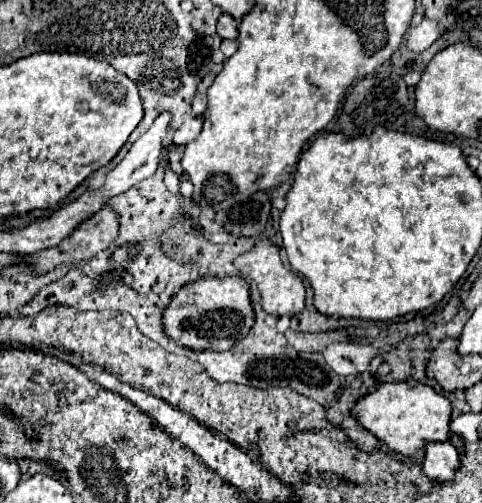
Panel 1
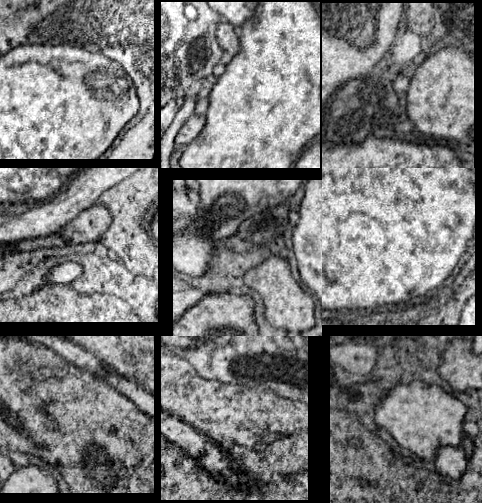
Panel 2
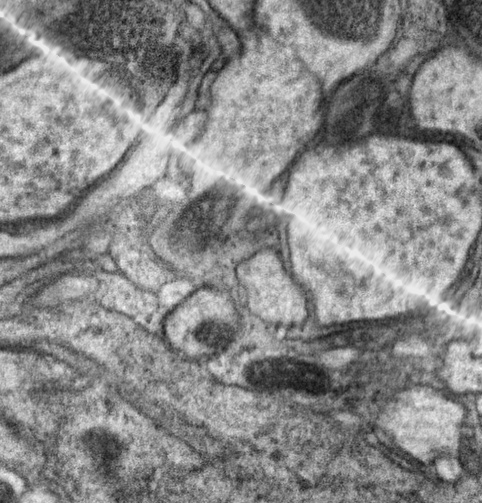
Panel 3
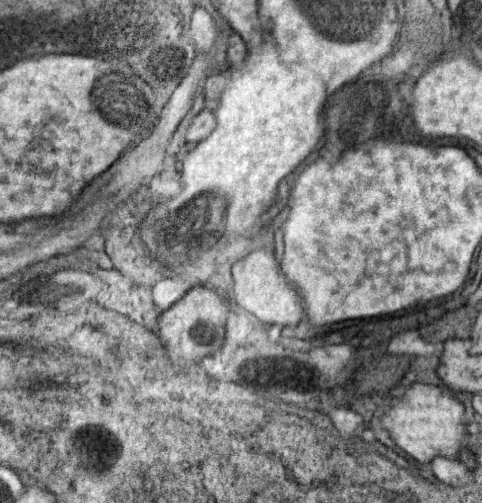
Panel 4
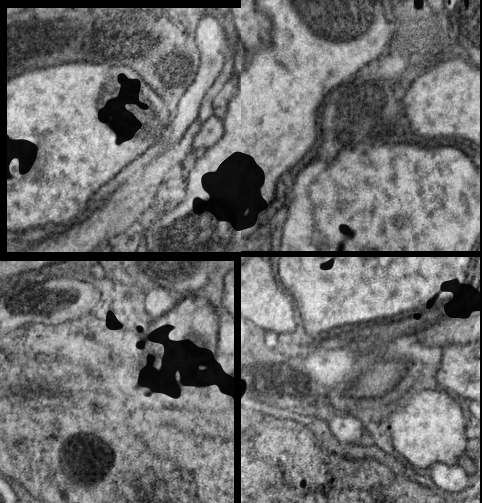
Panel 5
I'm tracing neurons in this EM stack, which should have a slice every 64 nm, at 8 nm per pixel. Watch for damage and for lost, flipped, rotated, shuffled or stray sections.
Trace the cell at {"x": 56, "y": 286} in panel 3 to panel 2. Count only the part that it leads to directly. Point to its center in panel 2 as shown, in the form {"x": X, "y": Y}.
{"x": 63, "y": 275}

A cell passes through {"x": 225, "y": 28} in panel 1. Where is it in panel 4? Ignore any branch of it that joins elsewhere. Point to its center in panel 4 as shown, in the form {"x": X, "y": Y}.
{"x": 237, "y": 52}

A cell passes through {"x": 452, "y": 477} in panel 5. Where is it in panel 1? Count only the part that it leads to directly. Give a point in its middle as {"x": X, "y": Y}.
{"x": 441, "y": 459}

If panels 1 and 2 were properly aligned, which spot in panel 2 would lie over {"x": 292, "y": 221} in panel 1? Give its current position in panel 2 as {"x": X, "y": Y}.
{"x": 303, "y": 233}

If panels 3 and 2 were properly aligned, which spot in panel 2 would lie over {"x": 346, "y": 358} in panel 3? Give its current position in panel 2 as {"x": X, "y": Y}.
{"x": 351, "y": 355}

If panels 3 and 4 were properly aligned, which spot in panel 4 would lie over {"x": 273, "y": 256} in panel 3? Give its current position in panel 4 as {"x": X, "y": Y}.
{"x": 269, "y": 253}

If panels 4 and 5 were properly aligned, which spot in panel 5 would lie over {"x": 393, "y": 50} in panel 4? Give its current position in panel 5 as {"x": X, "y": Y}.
{"x": 390, "y": 49}

